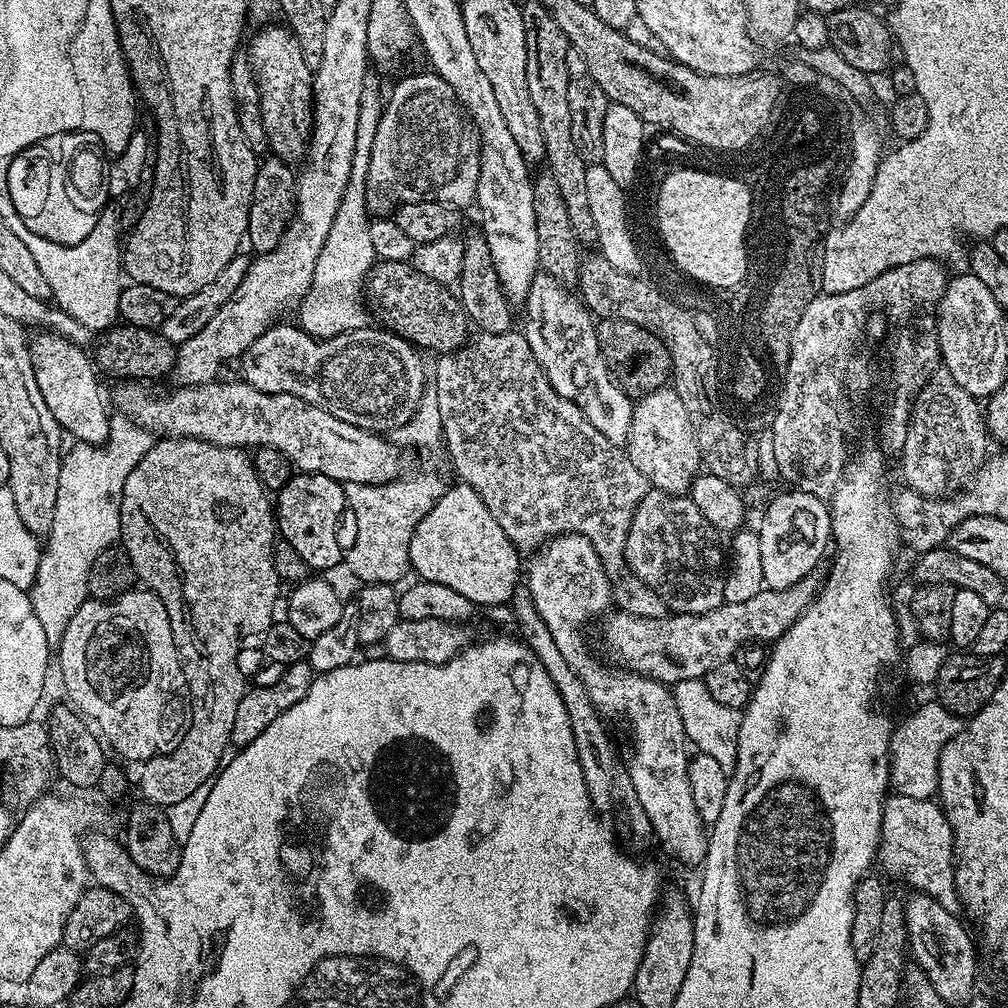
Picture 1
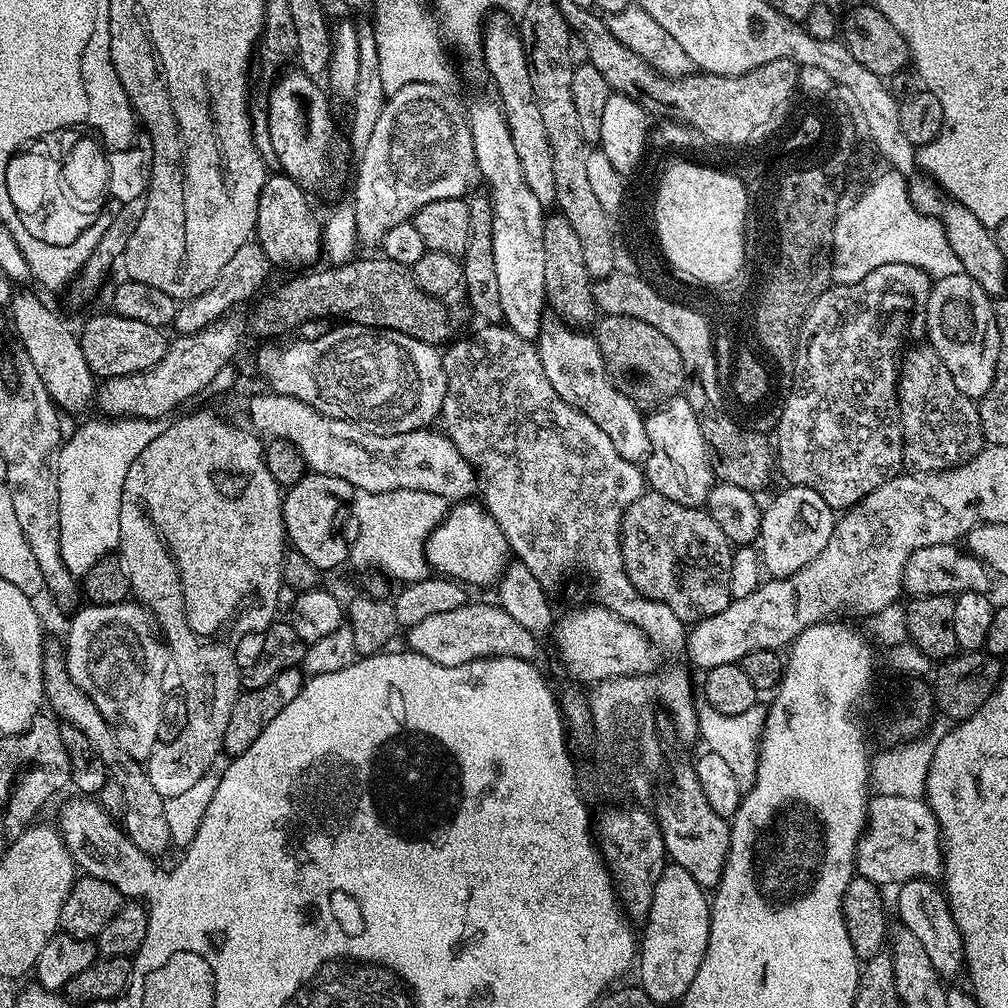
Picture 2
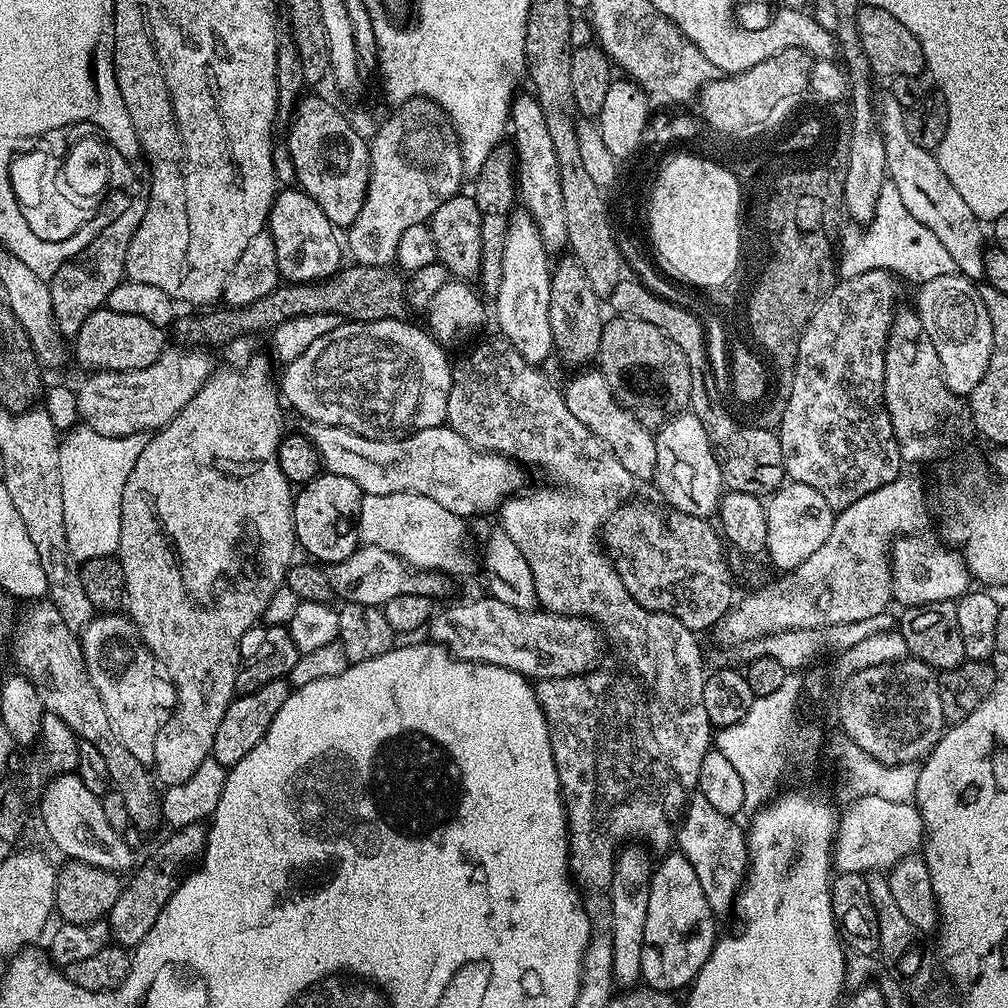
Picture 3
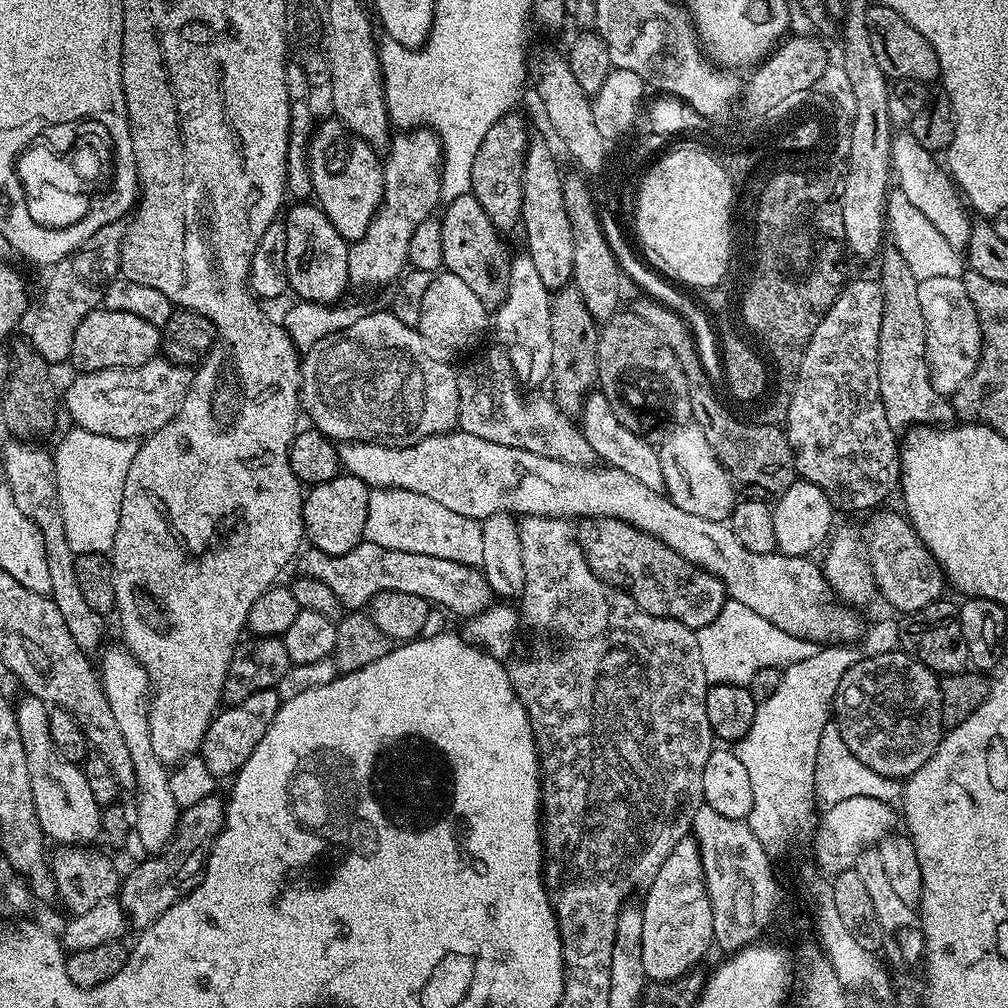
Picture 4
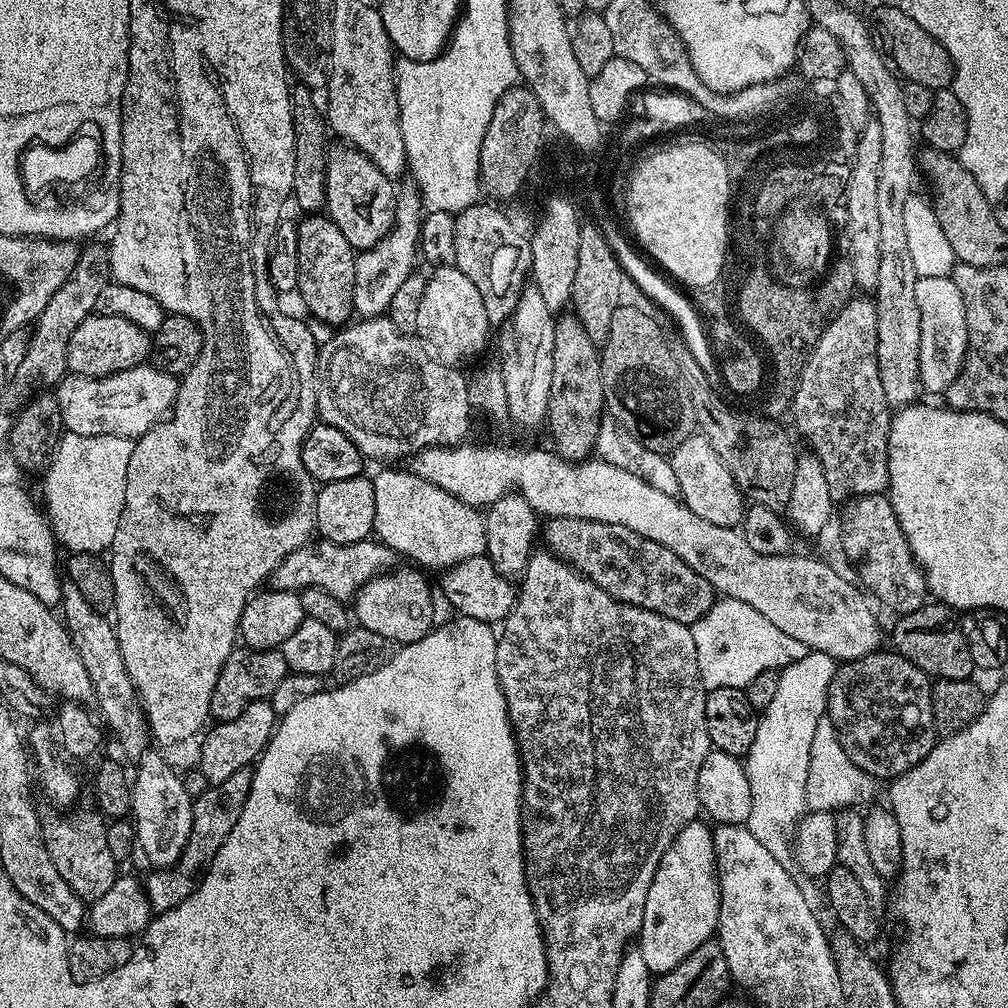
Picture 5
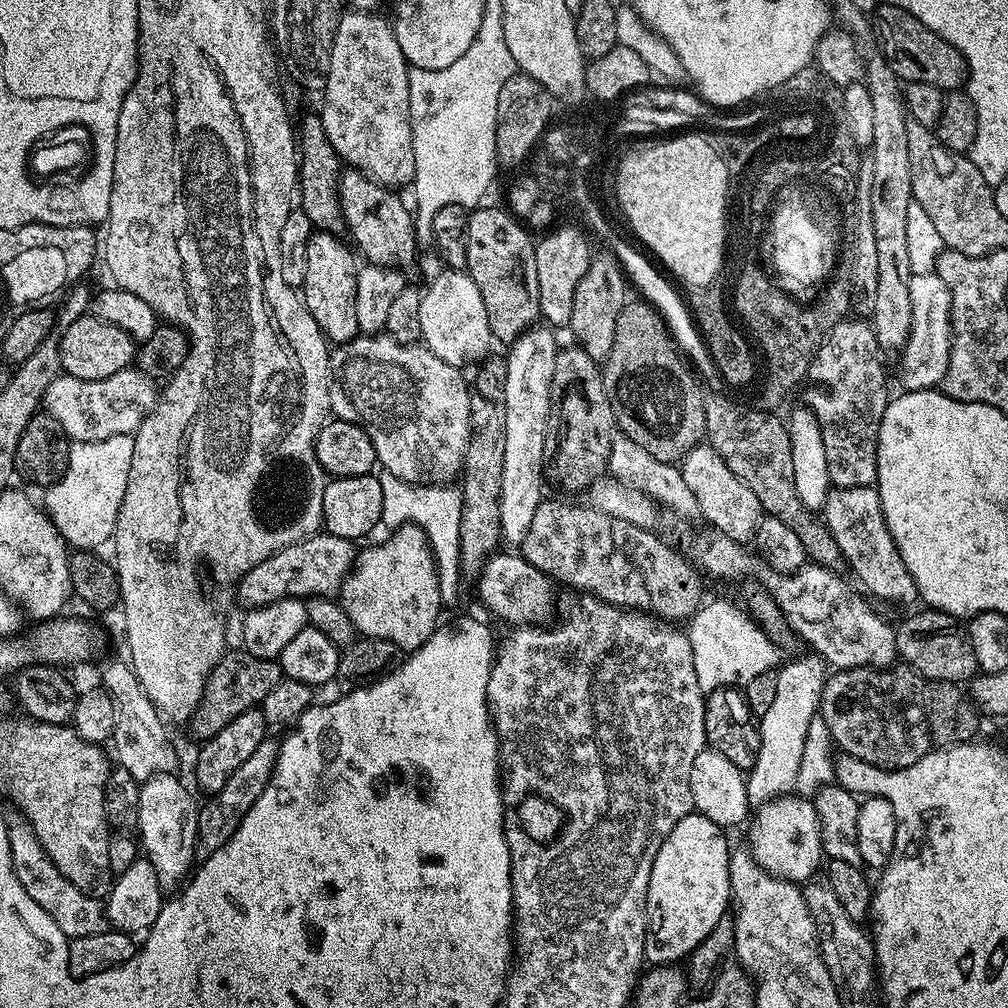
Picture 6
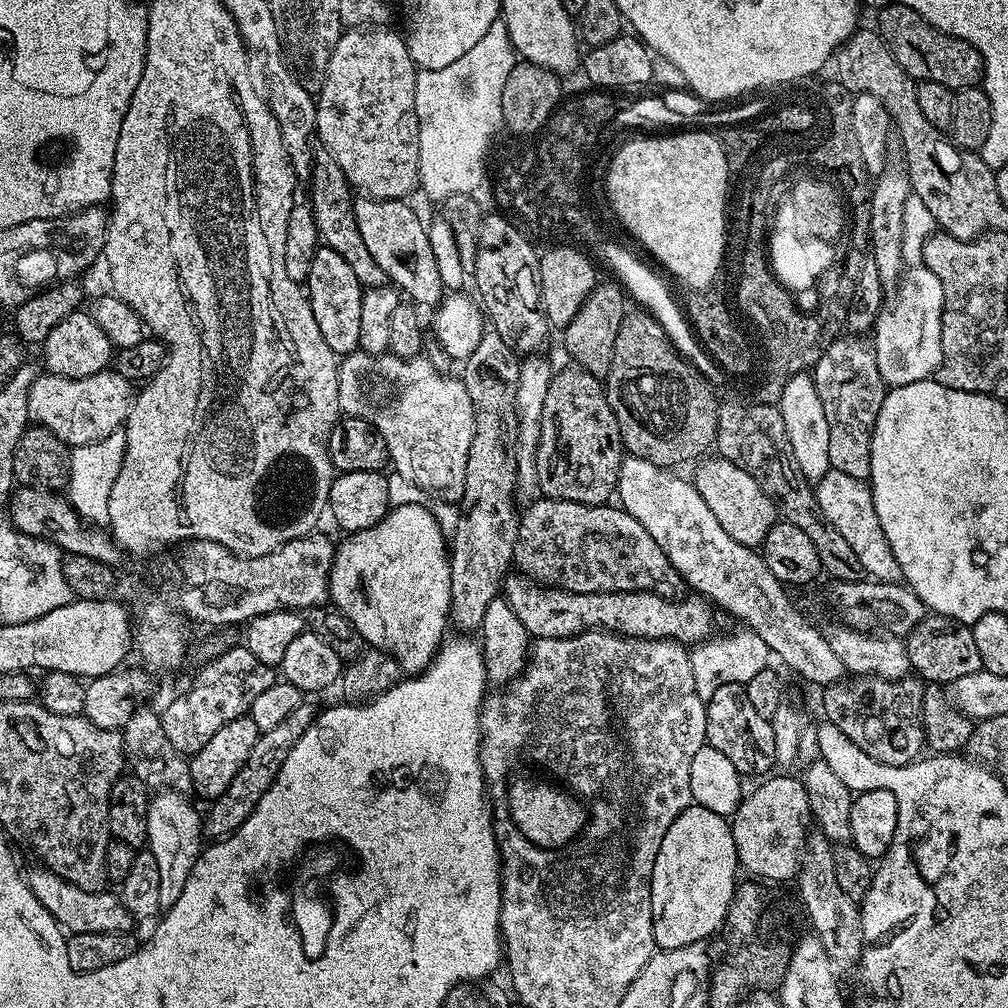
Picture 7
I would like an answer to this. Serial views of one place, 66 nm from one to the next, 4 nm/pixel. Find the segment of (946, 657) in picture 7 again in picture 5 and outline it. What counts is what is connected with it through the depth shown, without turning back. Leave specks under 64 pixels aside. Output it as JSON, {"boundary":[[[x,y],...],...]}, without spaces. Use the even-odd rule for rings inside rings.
{"boundary":[[[926,602],[918,610],[903,613],[892,628],[891,647],[936,680],[967,680],[973,675],[970,646],[962,634],[957,617],[947,604]]]}

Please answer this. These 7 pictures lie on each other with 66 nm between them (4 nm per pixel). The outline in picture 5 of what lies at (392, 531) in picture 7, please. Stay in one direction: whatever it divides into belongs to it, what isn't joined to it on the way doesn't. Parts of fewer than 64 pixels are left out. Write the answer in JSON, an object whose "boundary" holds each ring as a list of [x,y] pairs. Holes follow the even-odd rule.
{"boundary":[[[400,566],[385,572],[383,576],[375,576],[366,582],[366,586],[362,586],[362,590],[358,590],[354,601],[354,620],[359,627],[374,630],[374,634],[382,634],[382,638],[390,638],[400,646],[418,642],[434,624],[432,592],[419,576],[421,573],[408,568]]]}

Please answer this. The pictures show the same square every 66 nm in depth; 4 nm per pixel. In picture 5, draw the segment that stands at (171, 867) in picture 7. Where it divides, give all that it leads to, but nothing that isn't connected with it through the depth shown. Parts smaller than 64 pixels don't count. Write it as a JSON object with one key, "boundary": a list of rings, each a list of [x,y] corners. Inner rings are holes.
{"boundary":[[[155,750],[139,757],[136,776],[131,777],[132,811],[130,819],[136,826],[138,852],[149,860],[153,869],[169,868],[179,862],[179,856],[190,836],[193,797],[184,788],[178,774]]]}

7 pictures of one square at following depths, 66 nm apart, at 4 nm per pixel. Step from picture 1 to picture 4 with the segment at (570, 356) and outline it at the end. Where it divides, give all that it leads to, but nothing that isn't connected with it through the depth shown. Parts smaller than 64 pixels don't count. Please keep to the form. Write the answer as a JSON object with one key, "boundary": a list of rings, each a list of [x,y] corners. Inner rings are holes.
{"boundary":[[[593,391],[584,399],[578,413],[578,427],[584,433],[586,442],[590,442],[597,461],[603,462],[610,468],[626,470],[626,474],[638,478],[638,482],[642,482],[642,486],[650,486],[650,490],[659,492],[663,489],[664,479],[660,469],[659,451],[655,447],[651,448],[644,441],[647,439],[641,433],[632,432],[626,426],[622,426],[622,422],[618,422],[618,414],[614,414],[614,410],[610,406],[610,402],[606,402],[603,392]]]}

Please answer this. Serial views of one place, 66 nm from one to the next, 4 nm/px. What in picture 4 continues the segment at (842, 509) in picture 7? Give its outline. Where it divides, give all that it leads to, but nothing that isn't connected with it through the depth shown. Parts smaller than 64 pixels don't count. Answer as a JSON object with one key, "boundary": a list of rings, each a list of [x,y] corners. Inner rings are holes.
{"boundary":[[[897,511],[898,513],[879,512],[875,513],[877,516],[873,518],[868,533],[865,531],[862,536],[862,548],[868,554],[868,565],[876,583],[879,599],[882,598],[890,607],[897,608],[897,613],[900,614],[922,610],[922,606],[933,604],[936,600],[941,599],[943,592],[940,591],[946,588],[944,572],[938,566],[934,554],[930,554],[930,550],[922,542],[922,538],[918,538],[918,534],[913,530],[912,525],[899,511]]]}

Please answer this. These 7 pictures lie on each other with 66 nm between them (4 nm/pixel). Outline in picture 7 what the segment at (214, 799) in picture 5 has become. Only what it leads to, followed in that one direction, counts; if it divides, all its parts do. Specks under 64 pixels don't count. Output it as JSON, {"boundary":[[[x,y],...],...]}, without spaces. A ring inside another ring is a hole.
{"boundary":[[[302,702],[282,722],[278,722],[278,725],[274,726],[273,729],[261,733],[250,752],[250,757],[243,764],[238,774],[234,776],[230,786],[227,787],[222,797],[217,797],[211,803],[213,806],[209,810],[208,816],[206,812],[202,828],[207,837],[210,835],[212,836],[211,839],[221,839],[231,835],[239,828],[242,821],[256,808],[262,794],[275,782],[286,756],[290,754],[290,750],[293,749],[298,738],[312,724],[317,712],[317,708],[315,709],[308,702]]]}

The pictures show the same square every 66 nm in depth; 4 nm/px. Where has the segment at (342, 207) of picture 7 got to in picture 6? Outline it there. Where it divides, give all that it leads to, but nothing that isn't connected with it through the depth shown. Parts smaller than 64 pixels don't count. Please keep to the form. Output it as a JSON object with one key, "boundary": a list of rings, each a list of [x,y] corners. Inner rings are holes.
{"boundary":[[[312,114],[298,124],[298,207],[310,218],[313,229],[340,234],[345,231],[340,205],[340,155],[330,146],[319,114]]]}

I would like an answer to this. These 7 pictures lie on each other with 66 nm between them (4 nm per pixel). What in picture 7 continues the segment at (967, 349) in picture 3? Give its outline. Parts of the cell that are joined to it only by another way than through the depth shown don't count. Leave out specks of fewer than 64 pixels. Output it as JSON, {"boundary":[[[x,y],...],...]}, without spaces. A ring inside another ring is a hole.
{"boundary":[[[909,267],[899,277],[900,289],[896,297],[889,299],[880,309],[874,325],[874,347],[878,358],[878,374],[884,379],[885,385],[897,388],[910,382],[929,379],[940,367],[942,362],[942,342],[940,341],[940,315],[944,309],[942,282],[926,267]]]}

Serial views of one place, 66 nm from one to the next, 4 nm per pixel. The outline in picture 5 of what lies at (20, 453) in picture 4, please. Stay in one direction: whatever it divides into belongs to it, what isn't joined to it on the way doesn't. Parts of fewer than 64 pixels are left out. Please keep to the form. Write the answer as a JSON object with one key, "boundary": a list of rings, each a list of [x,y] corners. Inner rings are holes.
{"boundary":[[[67,582],[61,583],[58,608],[72,645],[78,650],[78,658],[82,658],[86,674],[90,674],[95,703],[100,703],[100,708],[104,711],[103,723],[112,727],[112,732],[120,739],[120,748],[126,755],[133,758],[143,756],[150,748],[148,719],[144,716],[136,685],[126,670],[126,662],[122,662],[122,650],[118,646],[113,621],[105,613],[92,608],[90,602],[82,598],[78,586]]]}

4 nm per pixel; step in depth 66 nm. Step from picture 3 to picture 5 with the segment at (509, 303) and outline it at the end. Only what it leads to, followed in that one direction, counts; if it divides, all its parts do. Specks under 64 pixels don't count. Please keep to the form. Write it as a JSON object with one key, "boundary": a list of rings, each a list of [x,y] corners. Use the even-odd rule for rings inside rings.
{"boundary":[[[535,286],[525,287],[518,306],[504,321],[500,332],[500,361],[498,367],[506,382],[508,420],[524,428],[536,428],[548,418],[550,378],[554,378],[554,313],[548,309]]]}

